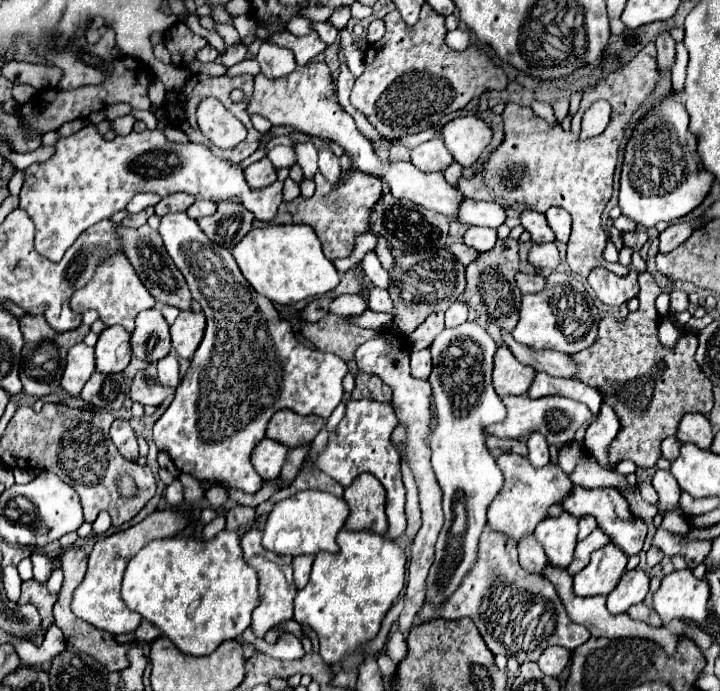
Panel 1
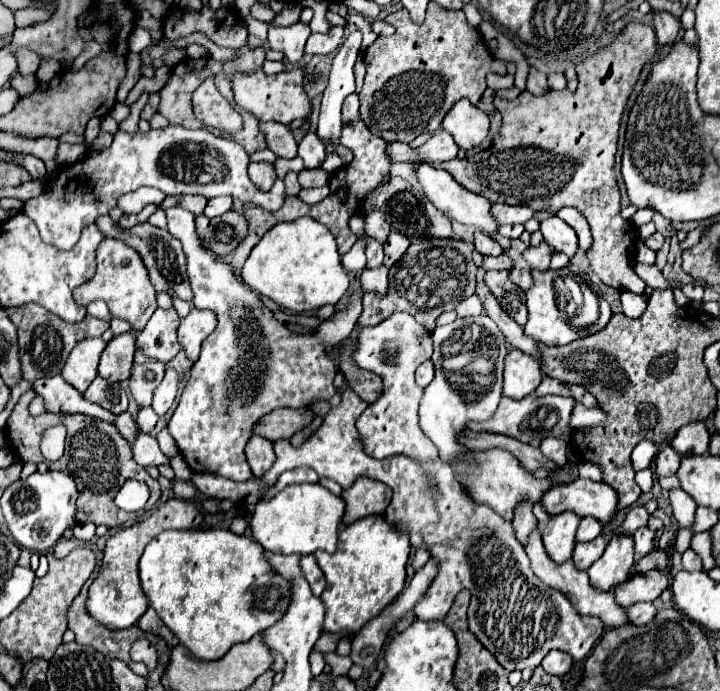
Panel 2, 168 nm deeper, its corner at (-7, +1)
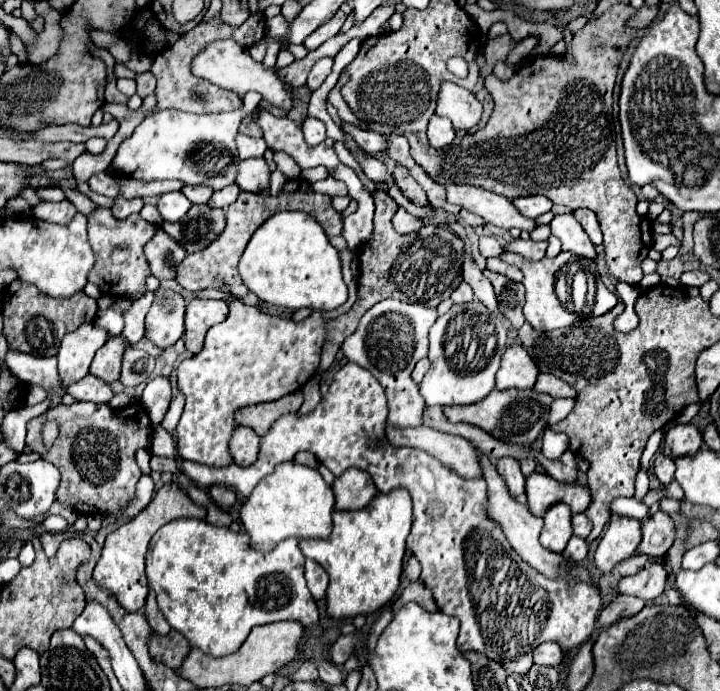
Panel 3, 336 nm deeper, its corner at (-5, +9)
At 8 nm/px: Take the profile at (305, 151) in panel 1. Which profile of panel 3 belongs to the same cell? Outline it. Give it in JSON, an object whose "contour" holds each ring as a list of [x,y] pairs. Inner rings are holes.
{"contour":[[[307,117],[303,121],[303,135],[305,135],[305,141],[313,147],[317,143],[323,143],[325,141],[325,123],[321,119],[315,119],[315,117]]]}

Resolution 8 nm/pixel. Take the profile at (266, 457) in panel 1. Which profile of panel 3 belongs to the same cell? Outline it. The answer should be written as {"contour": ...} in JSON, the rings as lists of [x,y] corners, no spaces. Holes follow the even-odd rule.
{"contour":[[[235,425],[235,431],[229,441],[229,451],[231,451],[231,457],[237,465],[249,467],[253,463],[253,459],[257,459],[259,435],[249,427]]]}

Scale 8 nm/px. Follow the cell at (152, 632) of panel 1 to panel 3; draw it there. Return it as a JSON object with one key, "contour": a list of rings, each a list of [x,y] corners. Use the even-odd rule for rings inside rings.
{"contour":[[[151,589],[149,595],[147,595],[147,603],[145,603],[145,617],[147,617],[147,621],[149,621],[149,625],[151,625],[151,629],[153,629],[155,633],[159,633],[159,635],[167,635],[167,633],[171,631],[169,623],[165,621],[163,613],[161,613],[159,607],[157,607],[155,591],[153,591],[153,589]]]}

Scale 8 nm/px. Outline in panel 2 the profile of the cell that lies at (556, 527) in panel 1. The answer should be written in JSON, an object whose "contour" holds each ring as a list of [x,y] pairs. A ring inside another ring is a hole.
{"contour":[[[569,511],[553,515],[549,519],[549,523],[543,529],[543,545],[547,549],[547,555],[553,561],[563,563],[571,559],[573,547],[575,547],[575,531],[579,523],[581,523],[581,517]]]}

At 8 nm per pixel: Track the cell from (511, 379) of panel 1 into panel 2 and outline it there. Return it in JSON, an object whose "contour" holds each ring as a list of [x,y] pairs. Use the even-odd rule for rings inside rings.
{"contour":[[[509,351],[505,357],[505,373],[503,373],[503,395],[513,399],[523,399],[537,389],[541,383],[541,365],[537,359],[523,355],[521,351]]]}

